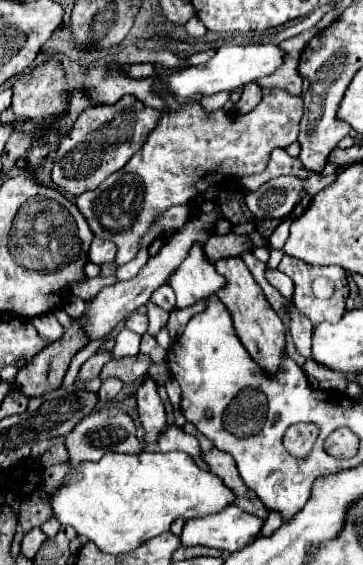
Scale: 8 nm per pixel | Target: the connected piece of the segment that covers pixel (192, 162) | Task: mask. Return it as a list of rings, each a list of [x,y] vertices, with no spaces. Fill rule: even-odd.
[[[274,88],[270,96],[264,96],[262,102],[252,112],[248,114],[230,112],[230,116],[222,108],[206,114],[200,102],[190,100],[190,102],[180,104],[176,102],[172,94],[166,94],[166,92],[158,92],[158,96],[164,100],[168,110],[160,114],[158,126],[150,132],[142,150],[136,156],[132,156],[130,162],[122,170],[106,178],[106,182],[102,182],[96,190],[76,196],[76,206],[86,216],[94,236],[112,240],[118,246],[116,264],[126,264],[132,260],[132,256],[138,250],[138,240],[142,238],[142,232],[150,228],[150,220],[154,220],[158,212],[164,212],[166,208],[174,204],[186,204],[190,198],[200,196],[202,192],[206,192],[206,188],[222,182],[226,176],[242,178],[242,176],[264,172],[270,160],[270,152],[274,148],[286,148],[298,140],[300,120],[304,112],[302,98],[290,96],[288,92],[282,92],[278,88]]]

